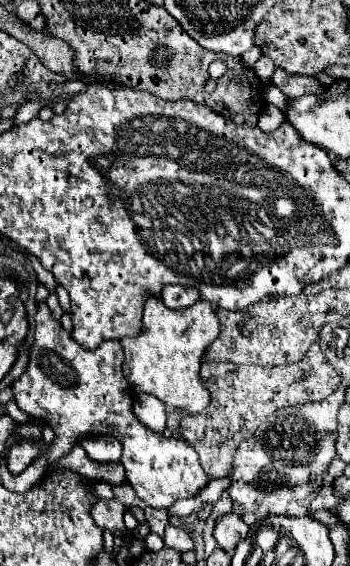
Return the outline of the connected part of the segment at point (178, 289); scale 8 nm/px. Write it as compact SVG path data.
M165 285L161 291L165 305L171 309L183 309L193 305L199 299L199 291L195 287L181 287L181 285Z

